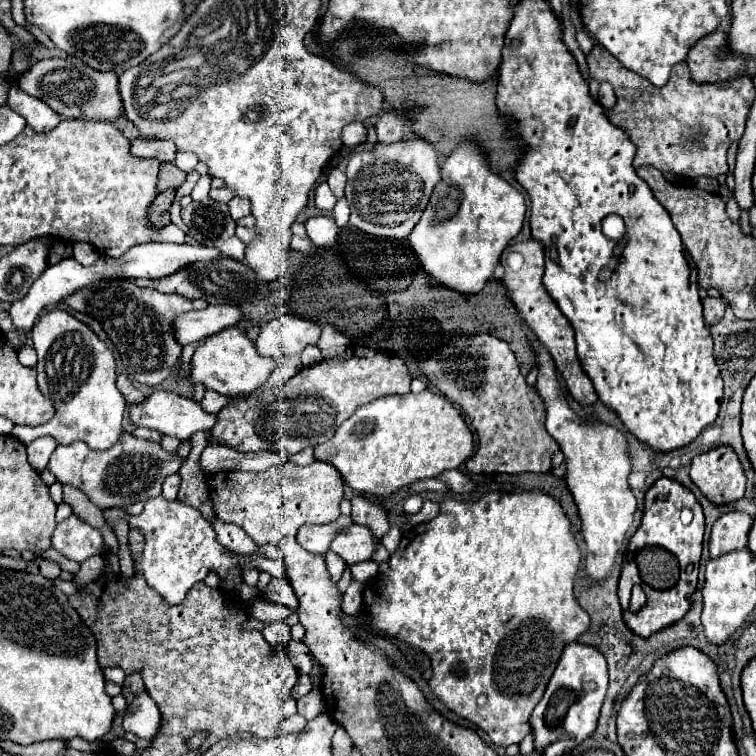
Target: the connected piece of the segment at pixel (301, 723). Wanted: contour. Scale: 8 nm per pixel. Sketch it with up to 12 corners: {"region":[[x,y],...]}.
{"region":[[302,715],[282,721],[280,735],[298,733],[306,727]]}

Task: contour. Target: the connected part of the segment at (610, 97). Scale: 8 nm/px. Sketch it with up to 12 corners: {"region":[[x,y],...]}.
{"region":[[610,83],[600,85],[598,99],[602,107],[612,109],[616,97]]}

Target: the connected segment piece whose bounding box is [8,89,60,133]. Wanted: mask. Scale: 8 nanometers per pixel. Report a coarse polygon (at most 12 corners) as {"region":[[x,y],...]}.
{"region":[[10,89],[8,105],[36,133],[60,123],[56,111],[22,89]]}

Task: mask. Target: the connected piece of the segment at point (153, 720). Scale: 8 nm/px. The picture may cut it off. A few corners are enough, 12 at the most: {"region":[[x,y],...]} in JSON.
{"region":[[146,691],[124,713],[124,729],[152,741],[162,725]]}

